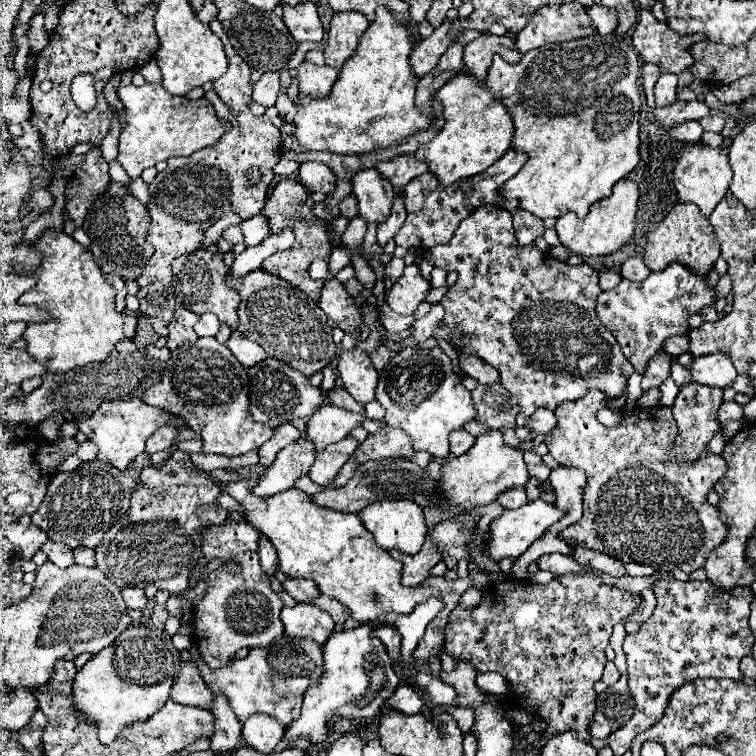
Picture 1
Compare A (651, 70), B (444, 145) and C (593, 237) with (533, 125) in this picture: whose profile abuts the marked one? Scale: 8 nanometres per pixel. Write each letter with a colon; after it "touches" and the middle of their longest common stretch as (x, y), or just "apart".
A: touches (640, 75)
B: touches (505, 108)
C: touches (593, 203)

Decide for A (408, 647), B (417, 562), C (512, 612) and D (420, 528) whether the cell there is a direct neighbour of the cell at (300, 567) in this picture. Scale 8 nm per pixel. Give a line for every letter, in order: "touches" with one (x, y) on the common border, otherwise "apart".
A: touches (428, 624)
B: touches (401, 571)
C: touches (445, 626)
D: touches (371, 534)

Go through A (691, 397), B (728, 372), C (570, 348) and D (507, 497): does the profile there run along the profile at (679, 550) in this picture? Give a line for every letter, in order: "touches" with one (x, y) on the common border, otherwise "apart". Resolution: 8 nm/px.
A: touches (675, 441)
B: apart
C: touches (583, 395)
D: apart

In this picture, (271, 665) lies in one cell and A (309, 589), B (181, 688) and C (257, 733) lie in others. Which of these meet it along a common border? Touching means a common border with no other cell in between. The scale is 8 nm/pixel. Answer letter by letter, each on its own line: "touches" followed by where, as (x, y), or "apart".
A: apart
B: touches (203, 678)
C: touches (266, 714)

